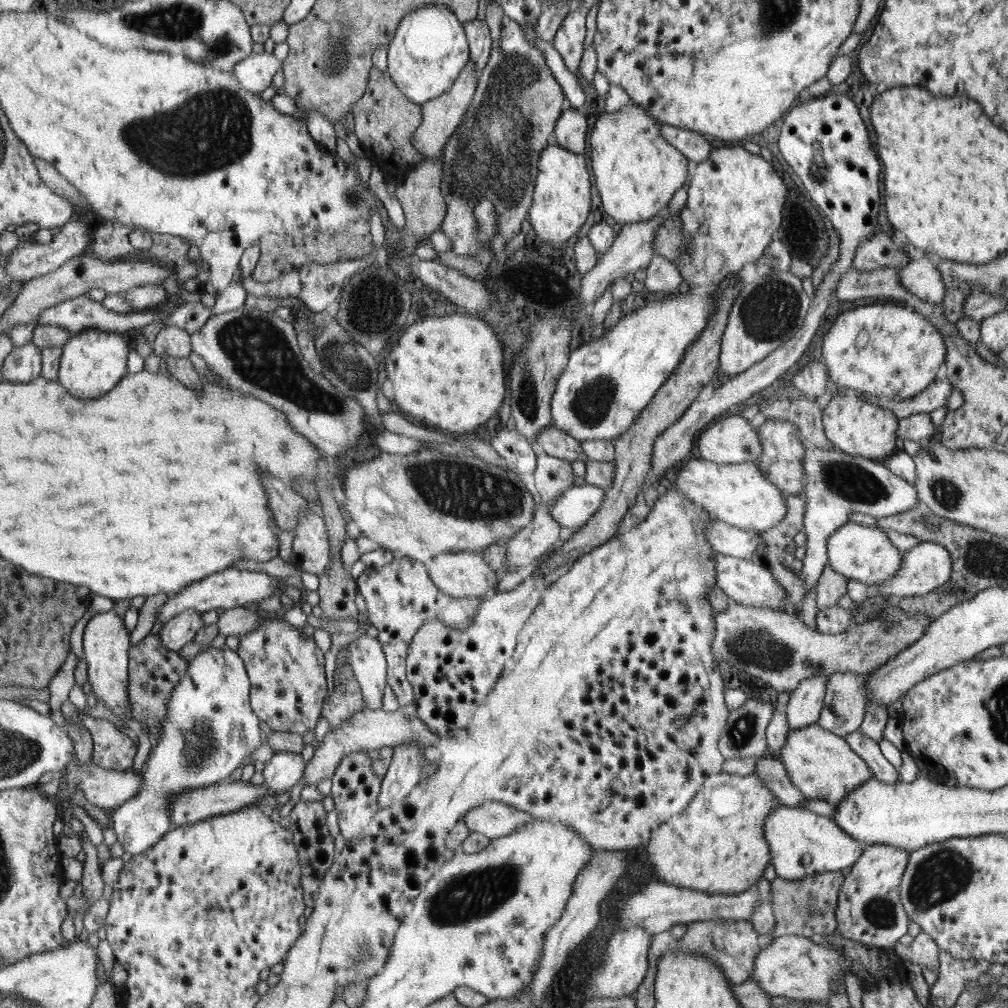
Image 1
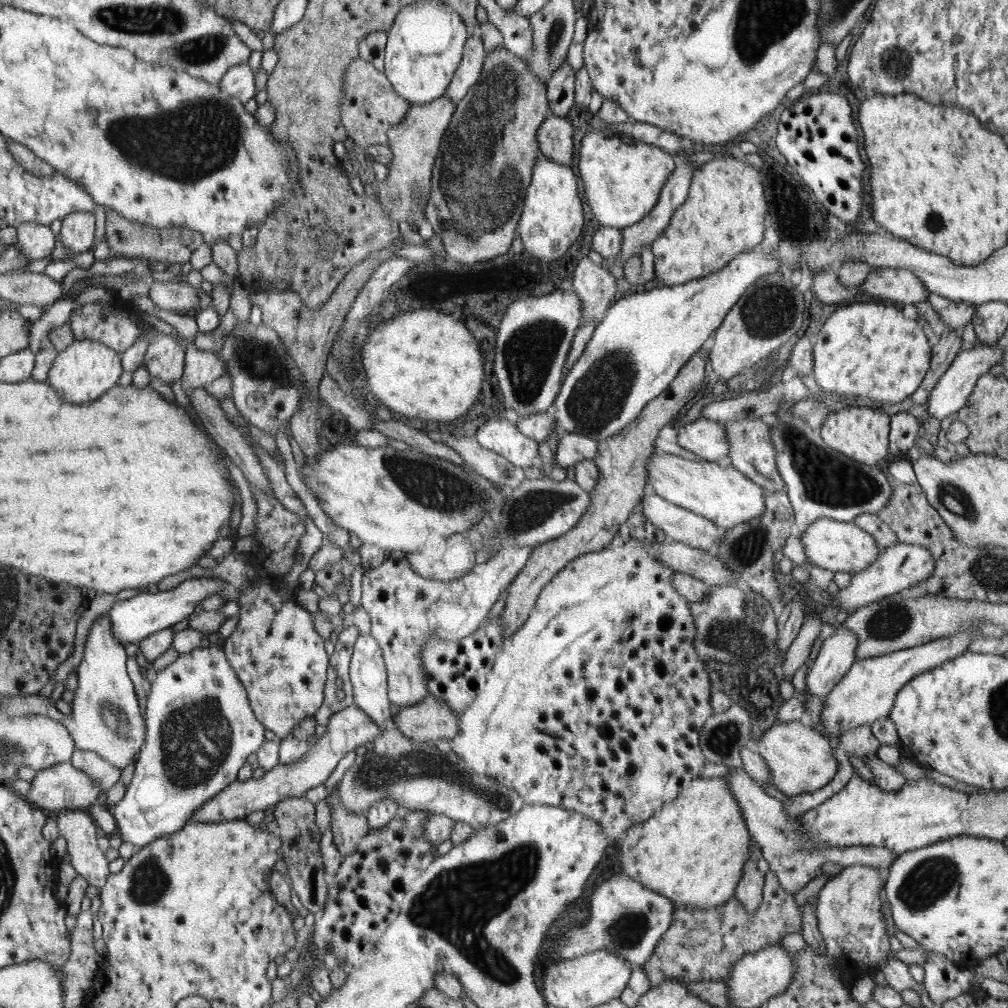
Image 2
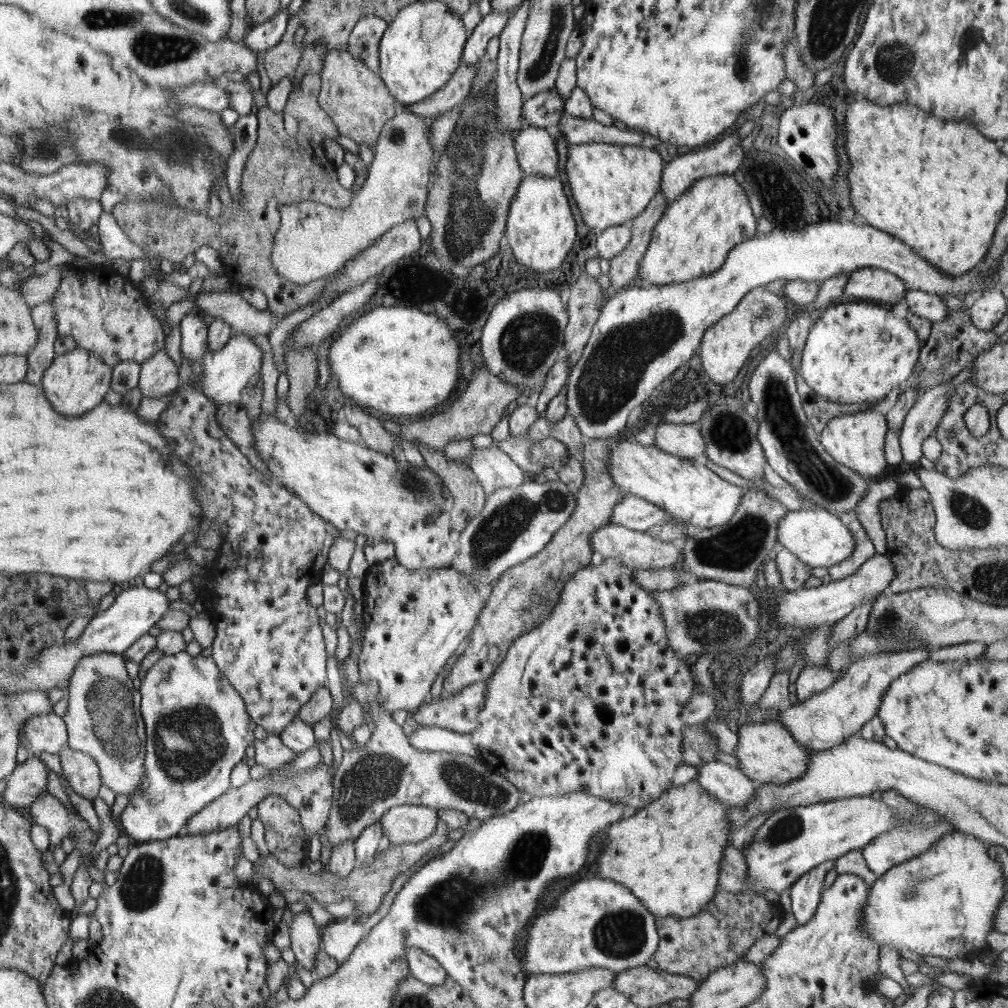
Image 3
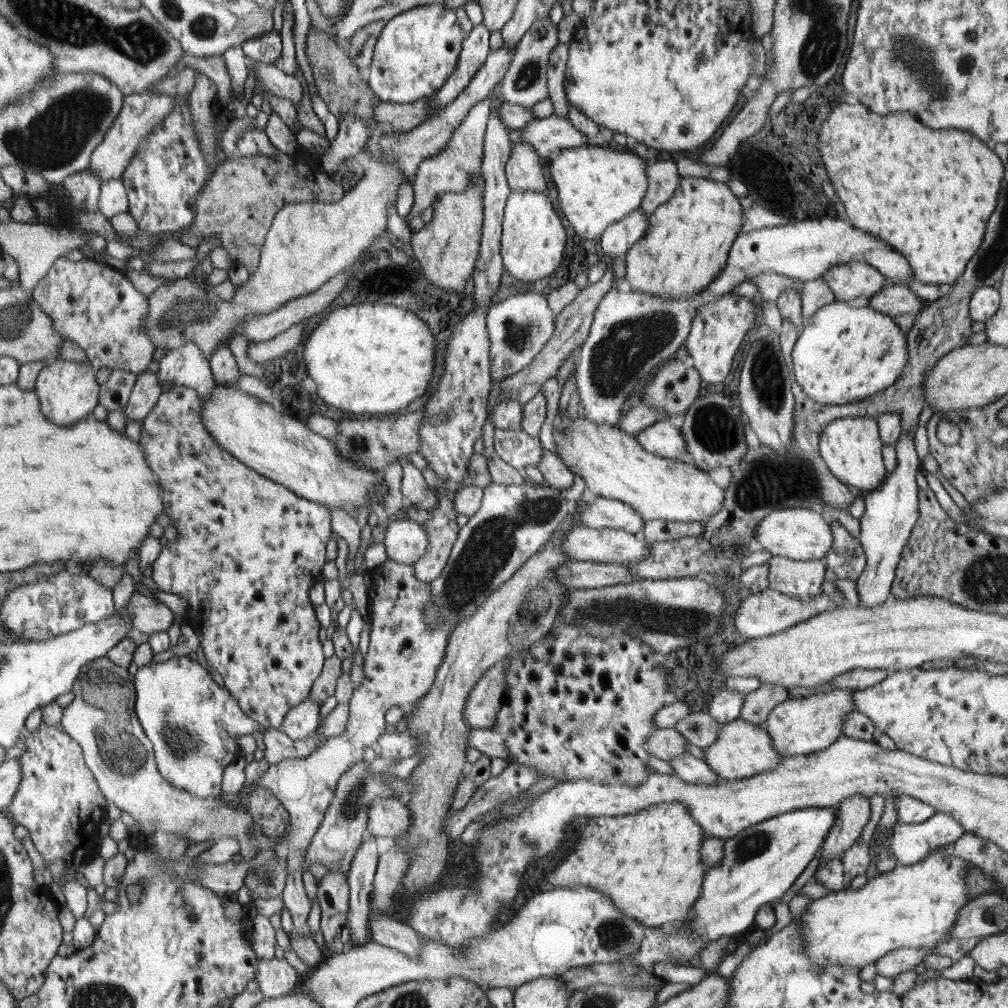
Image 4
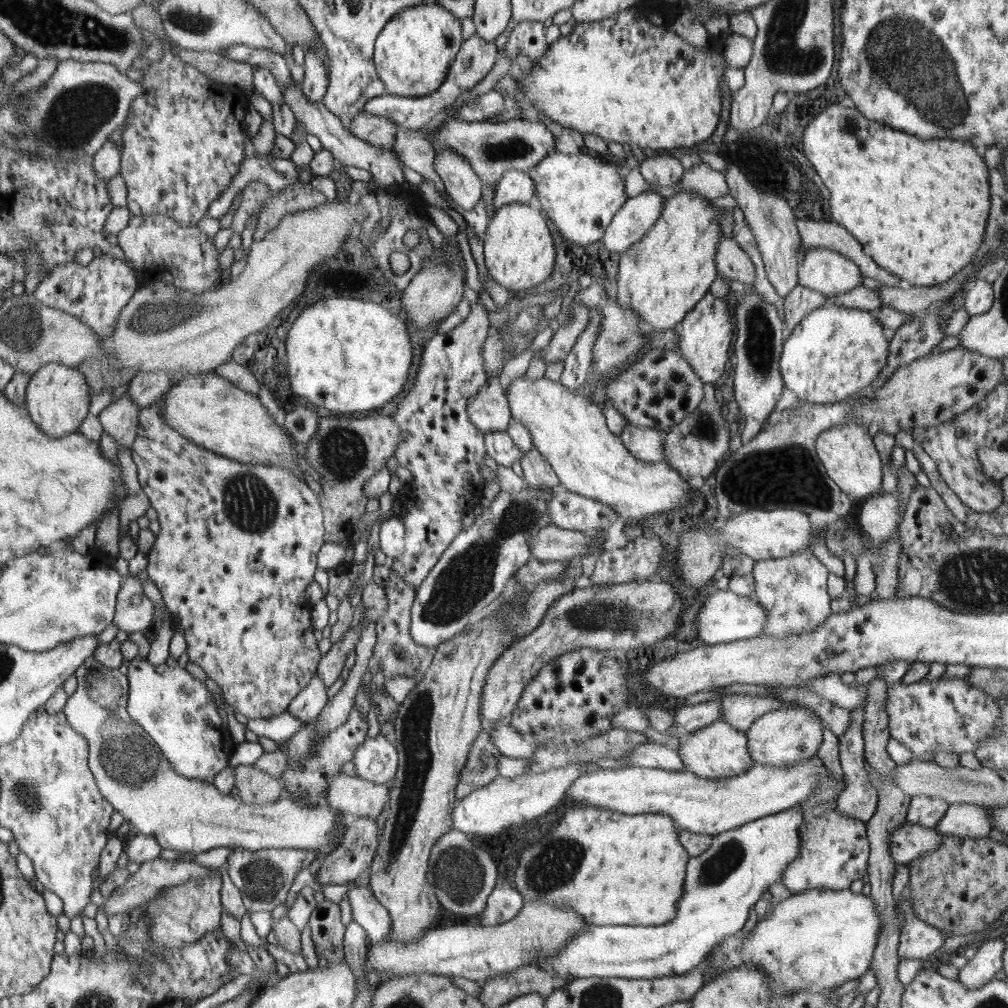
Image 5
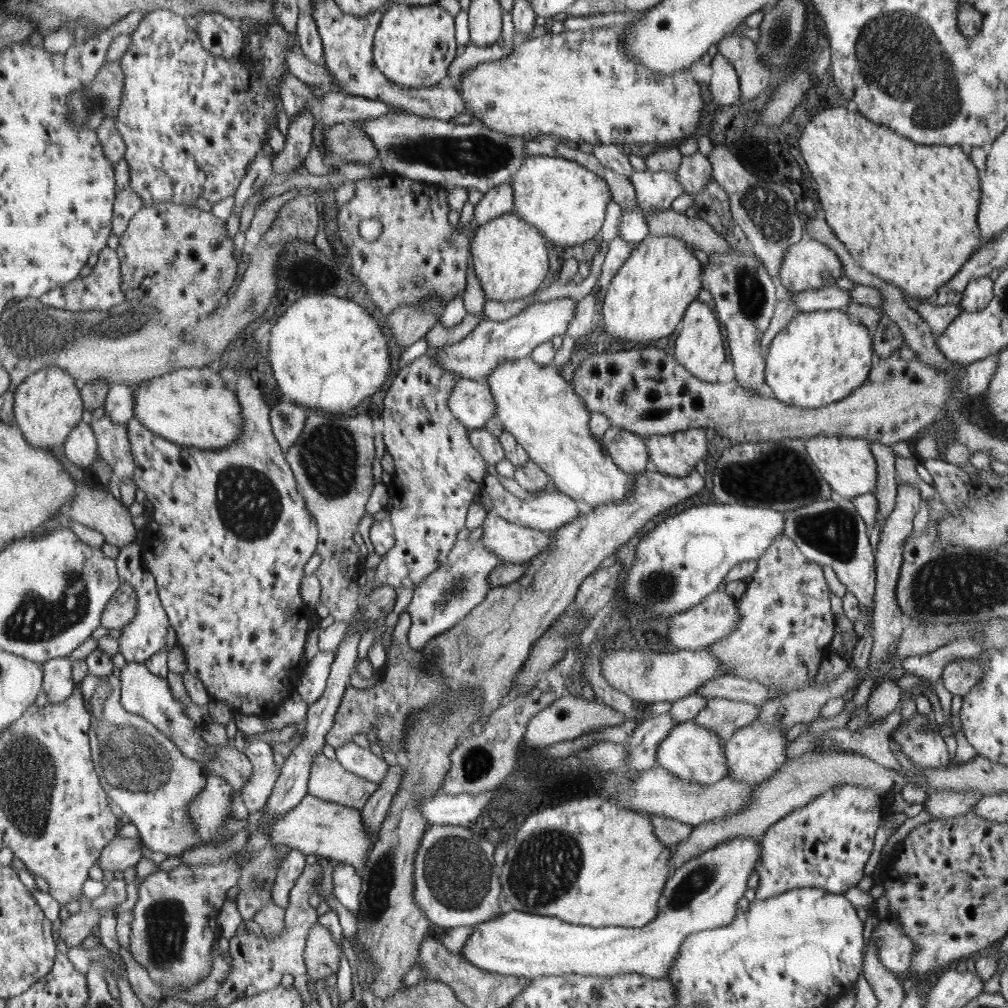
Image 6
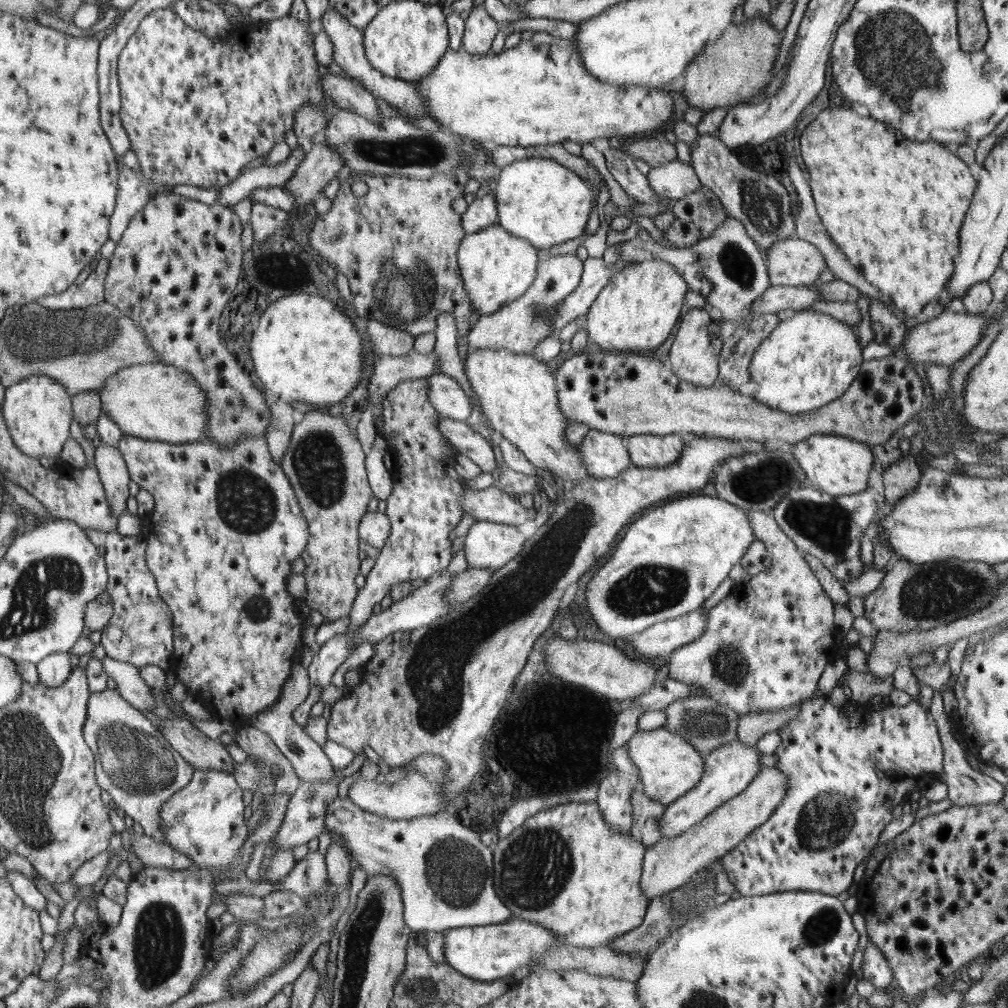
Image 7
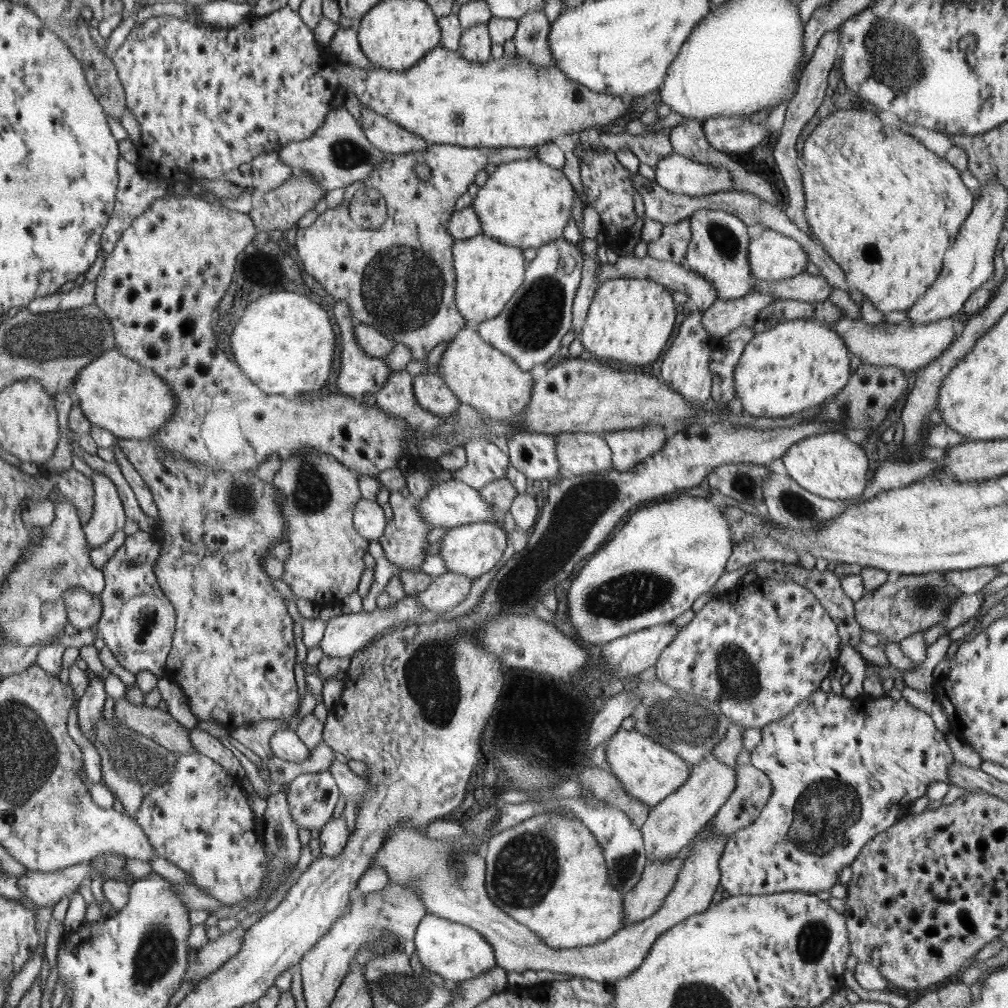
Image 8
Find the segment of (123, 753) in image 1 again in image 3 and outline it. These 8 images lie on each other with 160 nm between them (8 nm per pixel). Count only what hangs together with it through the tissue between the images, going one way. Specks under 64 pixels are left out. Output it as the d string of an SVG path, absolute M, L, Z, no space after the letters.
M65 746L58 754L62 773L75 793L93 801L98 798L98 790L103 777L99 764L84 751Z

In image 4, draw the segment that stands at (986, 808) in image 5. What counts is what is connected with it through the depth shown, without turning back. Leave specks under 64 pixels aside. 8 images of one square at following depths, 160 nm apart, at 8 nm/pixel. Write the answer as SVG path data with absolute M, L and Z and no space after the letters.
M940 811L926 822L896 823L891 828L891 837L888 831L882 831L879 840L889 844L898 865L910 866L924 860L935 848L954 843L964 833L955 818Z

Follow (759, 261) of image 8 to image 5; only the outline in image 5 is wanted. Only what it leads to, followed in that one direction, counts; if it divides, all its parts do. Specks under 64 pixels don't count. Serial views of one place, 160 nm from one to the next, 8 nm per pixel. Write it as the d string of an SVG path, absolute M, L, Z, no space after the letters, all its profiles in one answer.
M810 247L798 266L798 286L820 292L827 299L861 287L864 277L853 260L826 248Z

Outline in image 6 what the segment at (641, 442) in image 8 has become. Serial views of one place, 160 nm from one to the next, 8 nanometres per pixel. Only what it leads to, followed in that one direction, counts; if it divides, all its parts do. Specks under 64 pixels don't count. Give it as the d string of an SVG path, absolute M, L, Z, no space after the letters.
M690 429L674 434L656 435L646 438L649 461L658 468L658 472L665 475L685 476L694 470L694 466L703 465L708 456L708 447L711 445L706 439L706 429Z

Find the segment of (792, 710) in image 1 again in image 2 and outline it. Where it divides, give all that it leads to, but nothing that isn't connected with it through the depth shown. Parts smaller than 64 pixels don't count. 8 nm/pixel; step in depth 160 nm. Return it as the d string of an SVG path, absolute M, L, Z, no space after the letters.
M844 624L822 642L820 652L806 675L807 693L820 699L828 695L856 661L858 639Z

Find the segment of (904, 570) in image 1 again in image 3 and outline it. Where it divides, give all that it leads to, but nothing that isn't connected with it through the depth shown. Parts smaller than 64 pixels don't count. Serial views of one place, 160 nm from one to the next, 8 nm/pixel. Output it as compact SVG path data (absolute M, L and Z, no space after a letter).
M874 553L862 566L846 578L824 583L818 587L802 589L800 591L779 590L776 600L776 614L770 616L775 620L776 626L785 627L790 624L792 628L816 628L818 625L834 625L843 620L858 605L875 596L888 593L888 588L893 578L896 578L896 569L889 554Z

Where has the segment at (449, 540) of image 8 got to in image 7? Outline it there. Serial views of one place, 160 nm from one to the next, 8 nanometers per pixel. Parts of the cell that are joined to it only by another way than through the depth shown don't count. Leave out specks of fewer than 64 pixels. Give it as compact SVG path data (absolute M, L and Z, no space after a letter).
M478 520L459 542L464 548L468 568L496 571L522 552L526 541L516 525Z

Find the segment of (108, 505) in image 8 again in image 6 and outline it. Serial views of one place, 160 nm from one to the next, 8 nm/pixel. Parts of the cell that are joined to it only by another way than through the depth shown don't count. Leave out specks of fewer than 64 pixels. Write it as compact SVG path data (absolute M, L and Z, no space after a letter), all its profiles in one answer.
M106 414L99 419L91 418L90 425L96 438L99 456L111 466L114 478L118 482L132 478L136 473L136 462L131 453L127 426L115 423Z

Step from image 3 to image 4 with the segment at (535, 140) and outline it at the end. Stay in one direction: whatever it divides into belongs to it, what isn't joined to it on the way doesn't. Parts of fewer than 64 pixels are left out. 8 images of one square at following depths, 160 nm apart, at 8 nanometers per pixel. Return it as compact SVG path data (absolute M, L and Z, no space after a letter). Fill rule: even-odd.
M516 144L514 150L511 150L511 157L505 165L505 176L508 182L508 186L512 191L544 191L546 190L546 176L544 176L543 162L538 158L538 154L534 152L534 148L530 144ZM588 146L562 150L558 155L550 159L550 174L554 186L558 190L560 201L560 214L581 237L587 239L599 239L603 236L607 226L614 225L636 207L640 207L642 199L648 190L648 178L646 178L647 164L635 153L620 152L612 148Z

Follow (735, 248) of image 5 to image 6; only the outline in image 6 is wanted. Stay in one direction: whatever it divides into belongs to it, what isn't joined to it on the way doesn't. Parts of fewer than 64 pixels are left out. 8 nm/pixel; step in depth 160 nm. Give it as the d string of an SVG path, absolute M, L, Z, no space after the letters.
M672 209L662 211L659 215L646 215L649 234L656 236L674 235L689 243L692 247L704 250L706 254L723 254L731 252L729 242L706 220L687 218Z

